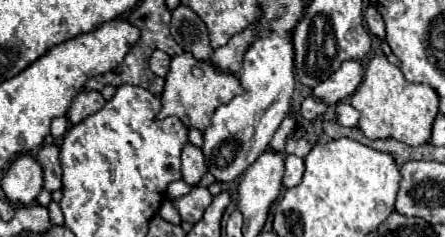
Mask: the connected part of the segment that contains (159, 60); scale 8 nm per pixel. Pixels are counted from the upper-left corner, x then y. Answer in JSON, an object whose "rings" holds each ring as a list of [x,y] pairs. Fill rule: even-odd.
{"rings":[[[155,50],[151,54],[151,60],[149,60],[149,68],[153,74],[165,78],[167,74],[167,68],[169,68],[169,54],[165,54],[163,50]]]}

